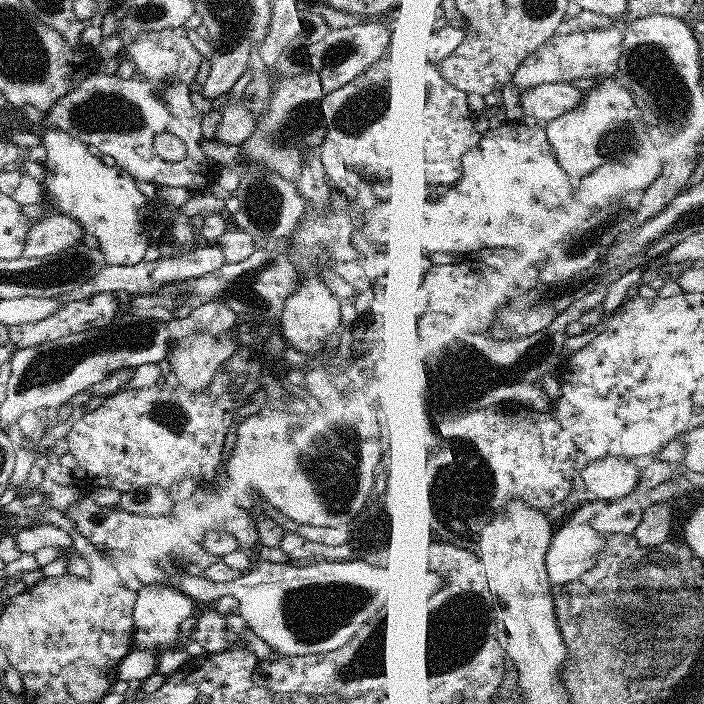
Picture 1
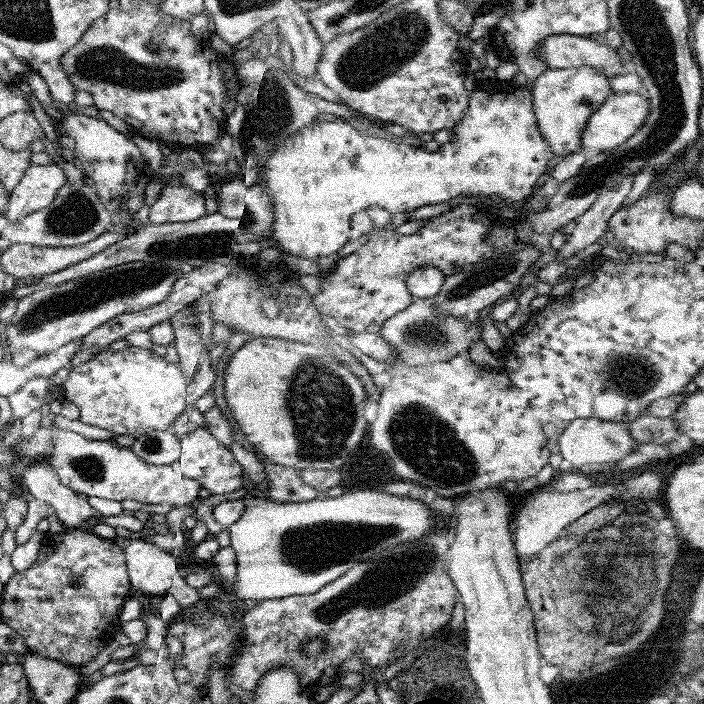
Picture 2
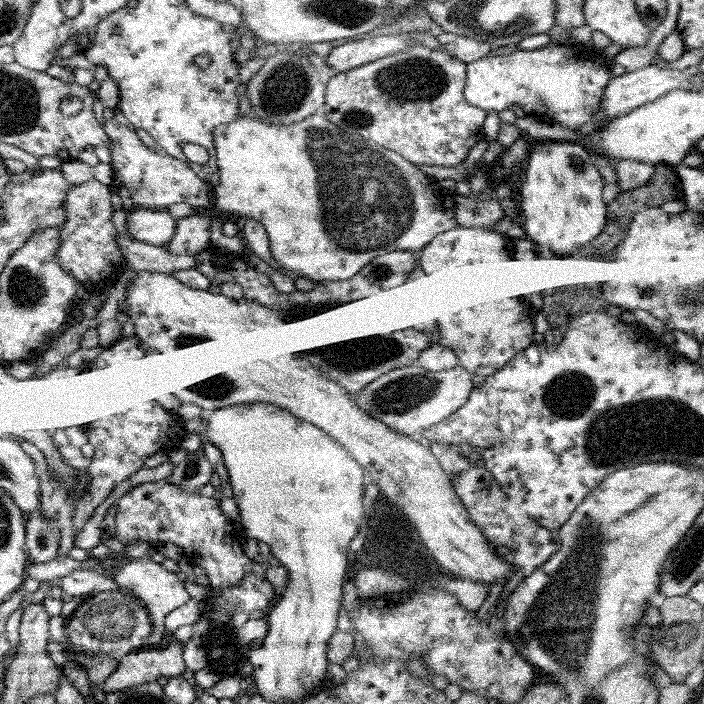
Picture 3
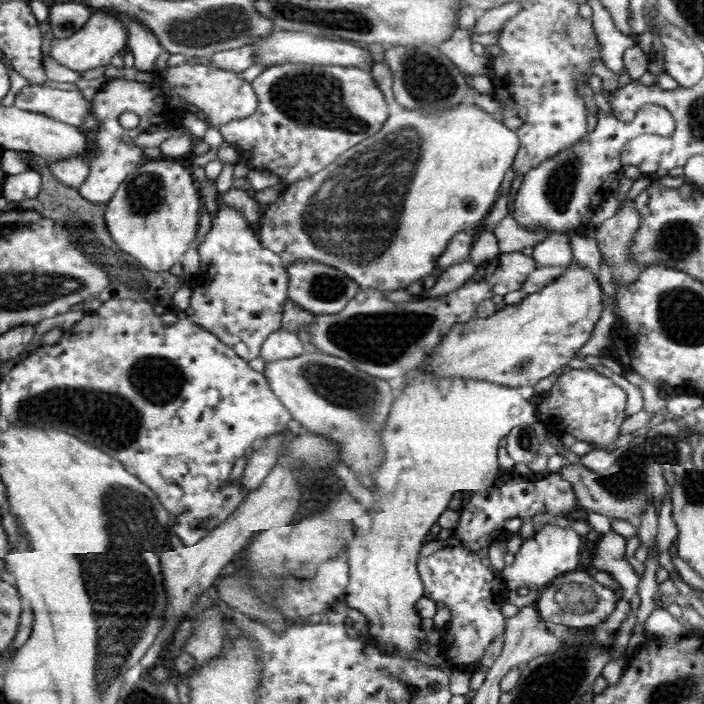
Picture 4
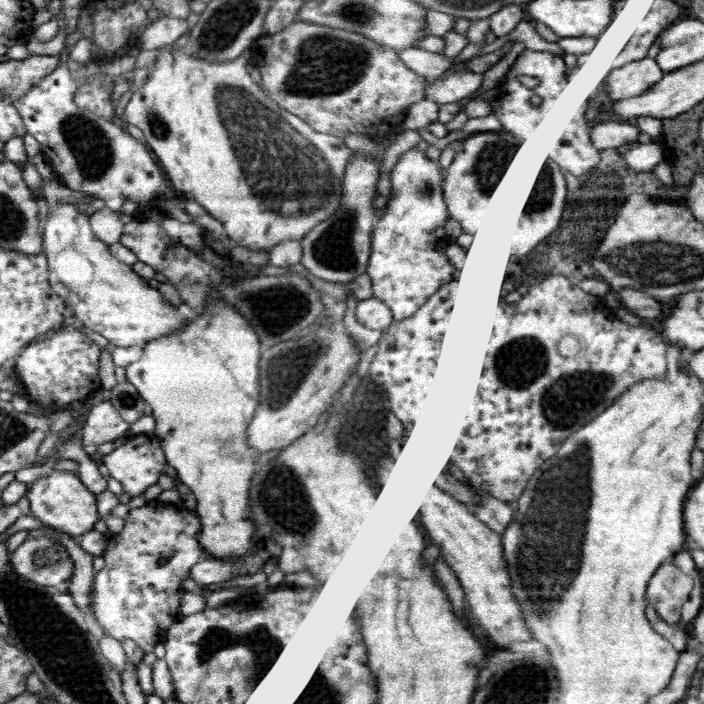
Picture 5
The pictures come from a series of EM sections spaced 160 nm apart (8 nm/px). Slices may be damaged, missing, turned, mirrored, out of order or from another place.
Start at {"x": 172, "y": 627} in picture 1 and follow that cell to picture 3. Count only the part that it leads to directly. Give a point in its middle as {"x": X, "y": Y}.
{"x": 161, "y": 591}

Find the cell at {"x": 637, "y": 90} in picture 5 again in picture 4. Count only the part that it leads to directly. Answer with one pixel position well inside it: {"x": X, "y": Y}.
{"x": 68, "y": 107}

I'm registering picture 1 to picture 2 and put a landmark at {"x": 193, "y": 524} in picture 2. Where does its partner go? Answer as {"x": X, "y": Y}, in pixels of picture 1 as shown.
{"x": 200, "y": 589}

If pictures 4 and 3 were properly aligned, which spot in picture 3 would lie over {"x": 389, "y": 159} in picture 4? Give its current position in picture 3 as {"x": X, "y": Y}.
{"x": 328, "y": 149}

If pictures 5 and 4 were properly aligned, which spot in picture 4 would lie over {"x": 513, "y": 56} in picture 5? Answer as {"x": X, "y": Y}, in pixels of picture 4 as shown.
{"x": 140, "y": 90}

